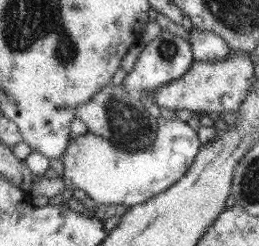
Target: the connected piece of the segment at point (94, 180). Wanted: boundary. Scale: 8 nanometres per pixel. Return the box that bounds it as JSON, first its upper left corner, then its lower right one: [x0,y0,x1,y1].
[61,116,199,207]

